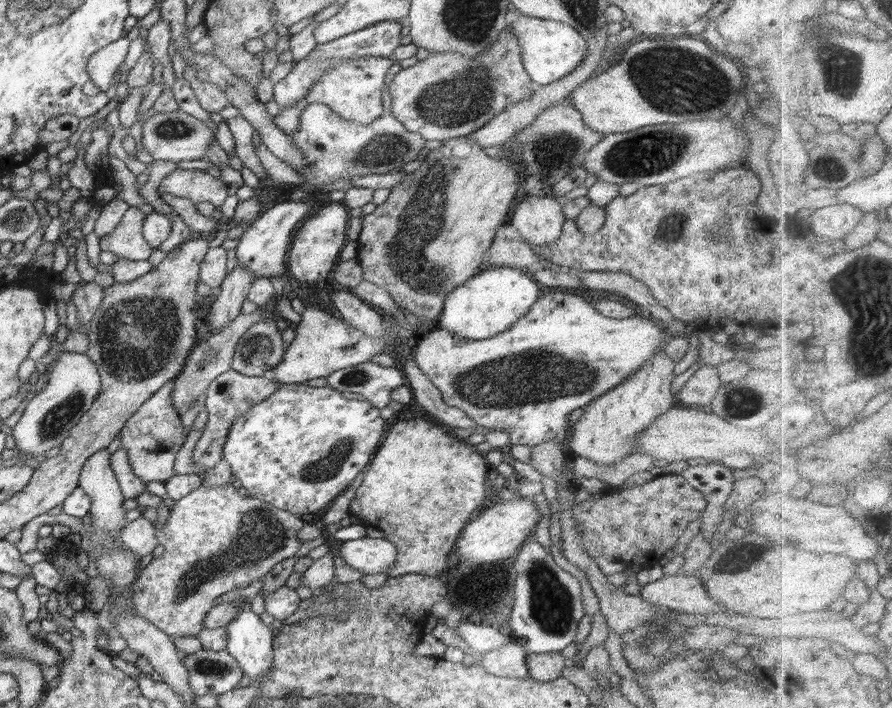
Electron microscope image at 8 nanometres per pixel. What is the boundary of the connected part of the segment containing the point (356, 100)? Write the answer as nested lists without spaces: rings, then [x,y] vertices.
[[[360,57],[350,59],[350,61],[330,61],[330,67],[310,89],[302,100],[281,110],[278,116],[274,117],[274,124],[284,133],[294,133],[300,123],[301,110],[311,102],[321,102],[327,104],[338,114],[338,117],[358,123],[368,125],[371,121],[382,117],[386,112],[382,105],[382,89],[385,87],[384,79],[388,68],[393,65],[392,58]]]

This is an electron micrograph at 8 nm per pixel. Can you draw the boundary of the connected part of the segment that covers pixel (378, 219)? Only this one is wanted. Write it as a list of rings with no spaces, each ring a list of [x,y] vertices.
[[[466,135],[444,141],[444,145],[440,149],[425,151],[421,156],[423,165],[420,169],[407,174],[403,182],[391,188],[388,198],[382,204],[377,205],[374,212],[362,216],[362,228],[356,241],[357,260],[362,267],[363,280],[368,280],[368,282],[384,288],[401,310],[408,310],[408,312],[411,312],[417,318],[427,320],[432,325],[436,325],[436,320],[438,320],[441,314],[446,295],[457,286],[464,284],[470,277],[482,271],[486,263],[487,250],[496,237],[496,230],[500,224],[506,223],[506,219],[509,218],[507,214],[510,214],[510,204],[514,202],[515,196],[519,194],[524,184],[522,182],[522,175],[518,174],[518,170],[516,170],[516,166],[518,166],[516,159],[512,158],[512,156],[501,158],[498,156],[490,157],[482,149],[483,147],[470,135]]]

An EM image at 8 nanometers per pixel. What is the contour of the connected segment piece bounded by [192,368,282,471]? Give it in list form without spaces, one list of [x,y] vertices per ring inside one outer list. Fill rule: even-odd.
[[[228,369],[224,374],[215,378],[205,390],[205,410],[208,411],[208,421],[203,429],[202,436],[196,442],[192,451],[194,465],[202,471],[214,469],[222,460],[222,447],[227,437],[230,425],[238,415],[244,414],[250,407],[262,399],[268,398],[278,387],[282,385],[275,380],[269,380],[262,376],[244,376],[236,370]]]

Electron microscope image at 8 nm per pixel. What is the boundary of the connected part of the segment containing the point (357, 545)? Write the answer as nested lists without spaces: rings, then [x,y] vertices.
[[[358,538],[348,540],[340,546],[338,554],[346,564],[359,570],[364,575],[386,572],[394,563],[396,549],[392,542],[382,538]]]

